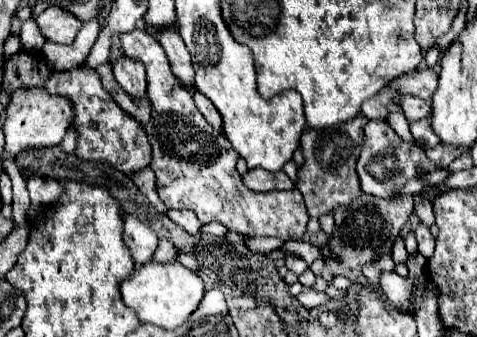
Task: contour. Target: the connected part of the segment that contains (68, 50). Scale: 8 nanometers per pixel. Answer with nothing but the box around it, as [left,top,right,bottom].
[42,20,98,70]

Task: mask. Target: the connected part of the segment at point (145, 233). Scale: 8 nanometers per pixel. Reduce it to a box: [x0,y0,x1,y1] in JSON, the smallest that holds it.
[124,214,158,268]

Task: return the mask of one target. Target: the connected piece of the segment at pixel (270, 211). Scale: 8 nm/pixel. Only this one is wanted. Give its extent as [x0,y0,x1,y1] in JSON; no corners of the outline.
[120,30,310,242]

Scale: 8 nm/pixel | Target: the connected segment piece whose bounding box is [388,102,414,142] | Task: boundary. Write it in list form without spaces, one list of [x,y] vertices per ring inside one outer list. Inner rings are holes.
[[[390,102],[390,104],[388,104],[388,118],[390,118],[388,124],[398,132],[398,136],[400,136],[402,140],[414,142],[414,140],[412,140],[412,134],[410,134],[410,130],[408,130],[408,120],[402,116],[398,102]]]

